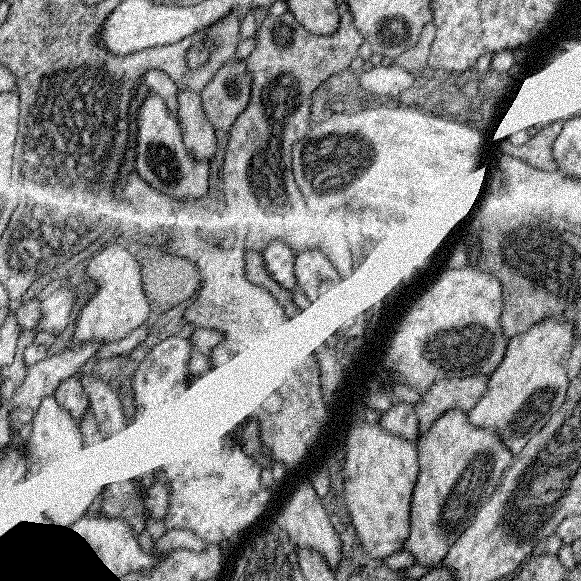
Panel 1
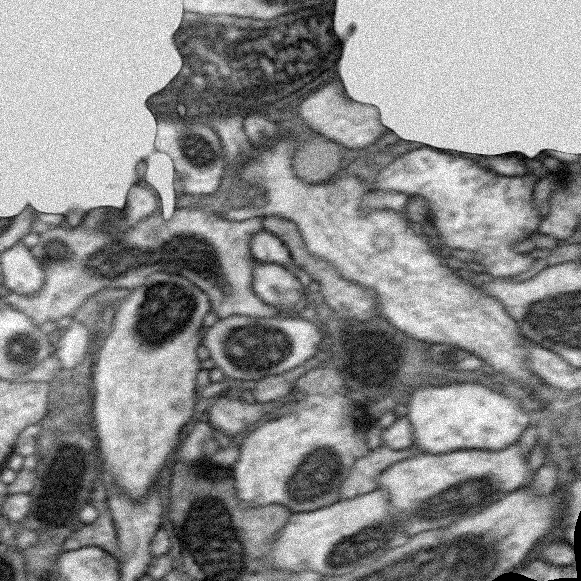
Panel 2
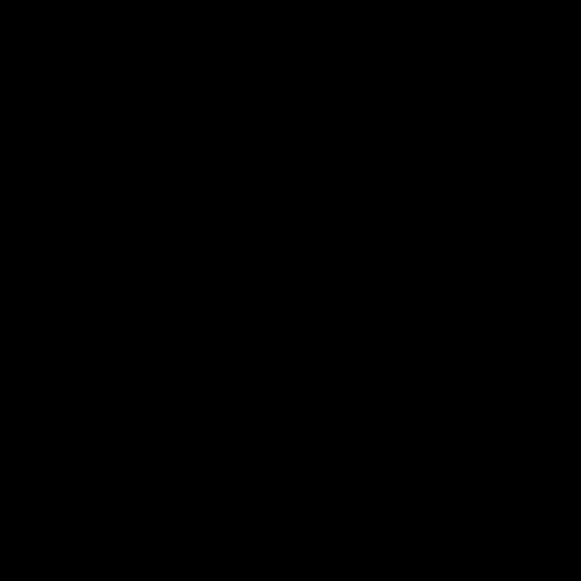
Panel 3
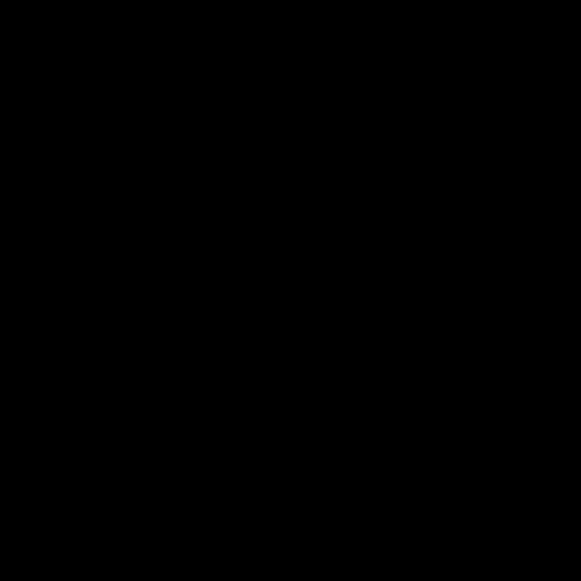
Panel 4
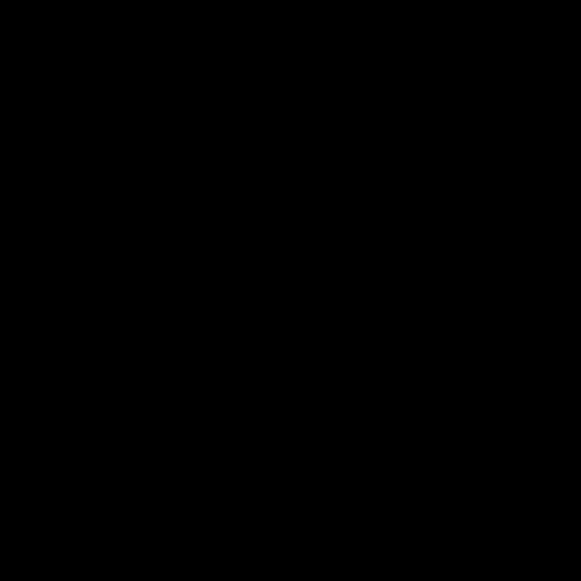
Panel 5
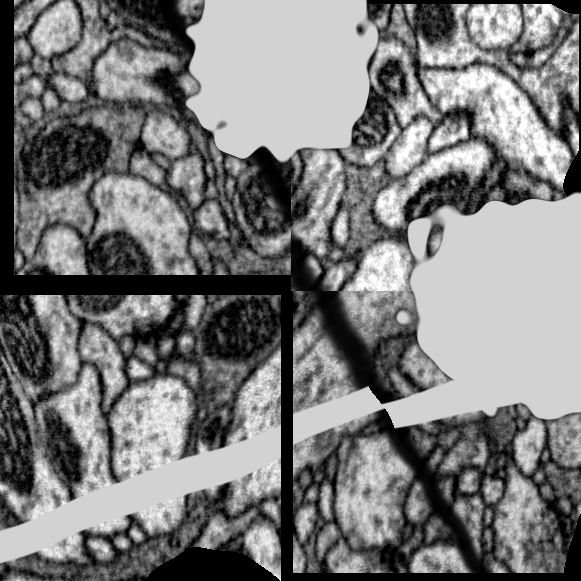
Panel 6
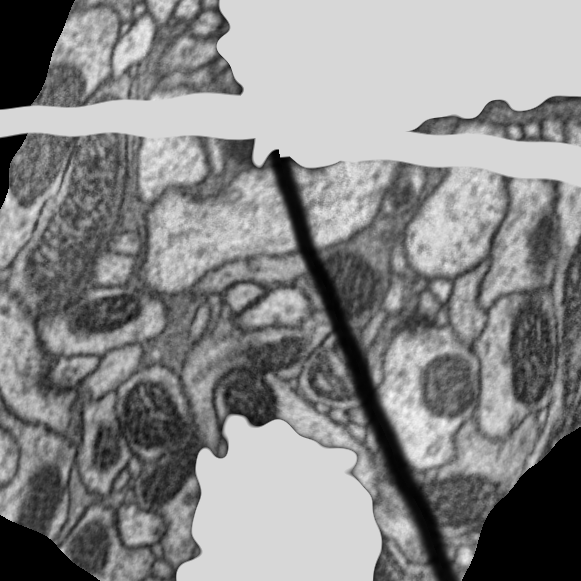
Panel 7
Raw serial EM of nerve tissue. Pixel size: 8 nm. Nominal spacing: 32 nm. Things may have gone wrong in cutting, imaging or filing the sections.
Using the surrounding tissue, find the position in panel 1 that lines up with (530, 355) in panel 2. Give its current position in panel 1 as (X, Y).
(306, 546)

